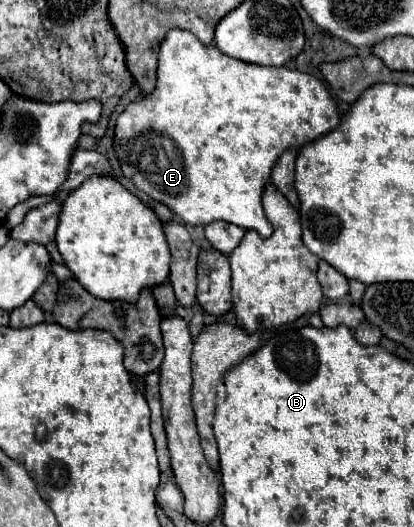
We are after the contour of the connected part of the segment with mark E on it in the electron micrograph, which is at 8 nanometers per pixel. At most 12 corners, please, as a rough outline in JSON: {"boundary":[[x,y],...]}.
{"boundary":[[168,31],[116,121],[122,171],[190,225],[264,239],[326,85]]}

